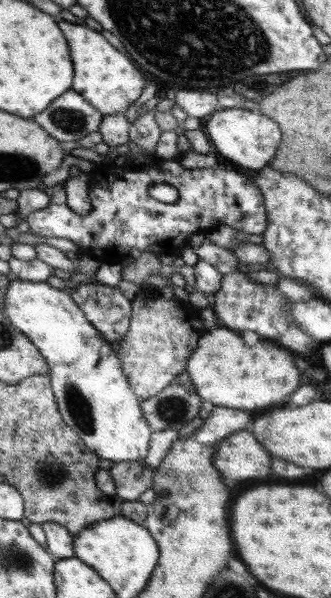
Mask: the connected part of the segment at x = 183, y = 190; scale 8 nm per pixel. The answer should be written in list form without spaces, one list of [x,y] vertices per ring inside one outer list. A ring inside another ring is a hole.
[[[178,136],[176,148],[179,153],[169,161],[157,161],[154,158],[146,168],[136,167],[125,172],[125,180],[111,180],[111,186],[91,186],[88,188],[90,198],[90,209],[84,216],[77,215],[65,205],[64,187],[53,185],[47,187],[44,193],[49,197],[48,205],[41,210],[31,212],[24,218],[23,228],[35,234],[35,236],[53,236],[53,238],[67,238],[79,248],[80,253],[86,253],[101,261],[108,262],[111,259],[117,261],[127,260],[130,248],[136,248],[141,253],[151,251],[160,253],[177,253],[187,246],[189,234],[205,232],[216,224],[224,224],[239,233],[246,235],[261,234],[265,228],[265,209],[261,193],[250,181],[250,173],[239,170],[239,168],[225,164],[218,160],[216,166],[205,169],[187,170],[179,164],[179,158],[184,152],[191,150],[189,142],[185,137]],[[170,183],[177,190],[178,197],[173,204],[163,204],[153,200],[148,195],[146,188],[150,184]]]

